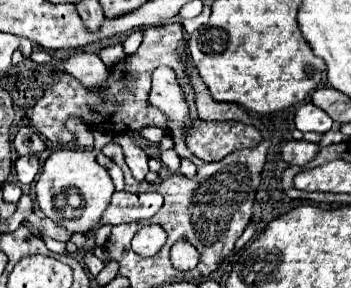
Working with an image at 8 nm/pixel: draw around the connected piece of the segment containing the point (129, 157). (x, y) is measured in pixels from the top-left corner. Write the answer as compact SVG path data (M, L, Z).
M116 133L113 135L114 143L118 143L124 149L124 157L126 157L126 165L130 167L132 175L136 181L144 181L146 173L148 173L148 155L136 147L127 133Z

